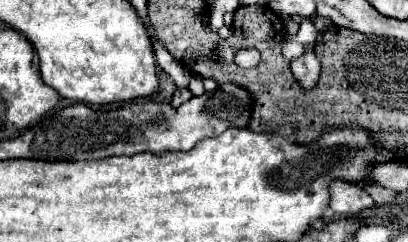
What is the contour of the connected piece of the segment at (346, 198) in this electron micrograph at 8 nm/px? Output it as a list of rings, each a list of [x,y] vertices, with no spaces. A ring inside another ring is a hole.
[[[332,180],[330,182],[330,208],[334,214],[348,214],[354,216],[362,208],[372,206],[374,200],[368,196],[368,192],[356,184],[348,184],[344,180]]]

